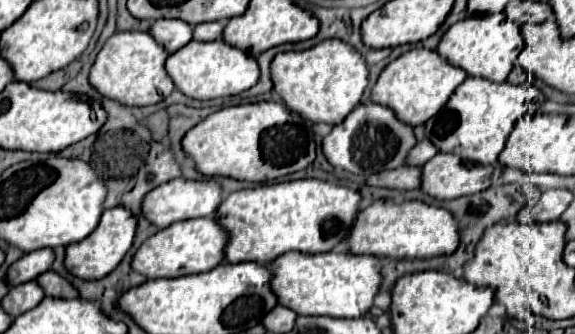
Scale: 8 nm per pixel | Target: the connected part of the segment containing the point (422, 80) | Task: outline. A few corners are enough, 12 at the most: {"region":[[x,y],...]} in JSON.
{"region":[[415,48],[381,72],[371,100],[411,126],[443,110],[465,70]]}

